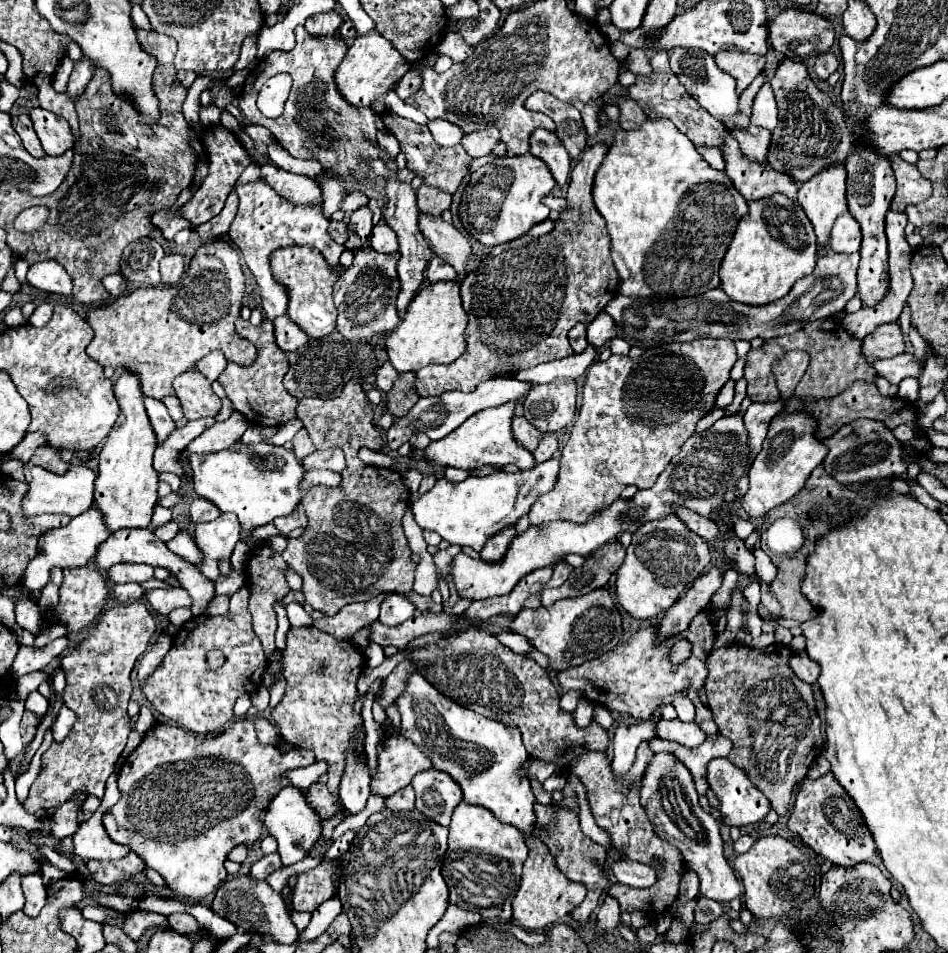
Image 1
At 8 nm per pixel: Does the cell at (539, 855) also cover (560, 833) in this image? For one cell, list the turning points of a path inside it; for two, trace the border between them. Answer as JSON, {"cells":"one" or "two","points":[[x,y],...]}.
{"cells":"two","points":[[533,837],[541,839],[547,845],[559,869],[567,876],[567,879],[579,882],[586,887],[586,897],[583,904],[579,905],[570,915]]}

